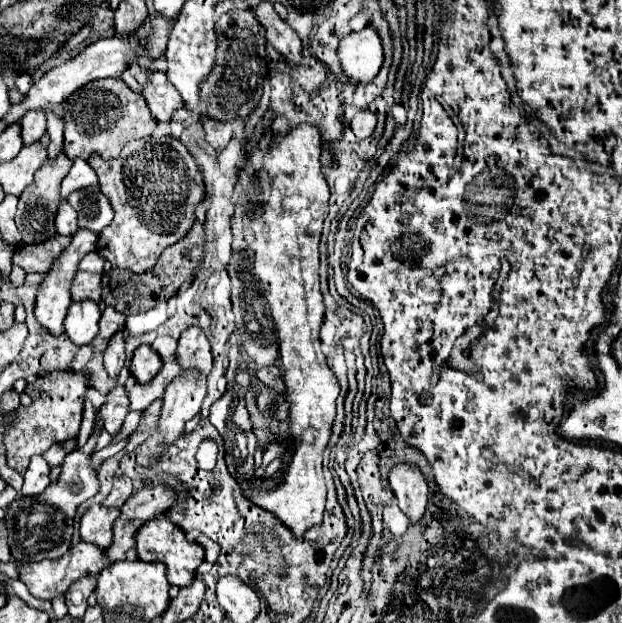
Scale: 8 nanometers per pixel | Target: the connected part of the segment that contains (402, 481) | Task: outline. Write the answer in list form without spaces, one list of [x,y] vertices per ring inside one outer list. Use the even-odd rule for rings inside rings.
[[[399,464],[389,472],[389,486],[401,512],[409,516],[411,524],[417,524],[427,508],[427,482],[423,474],[415,466]]]

